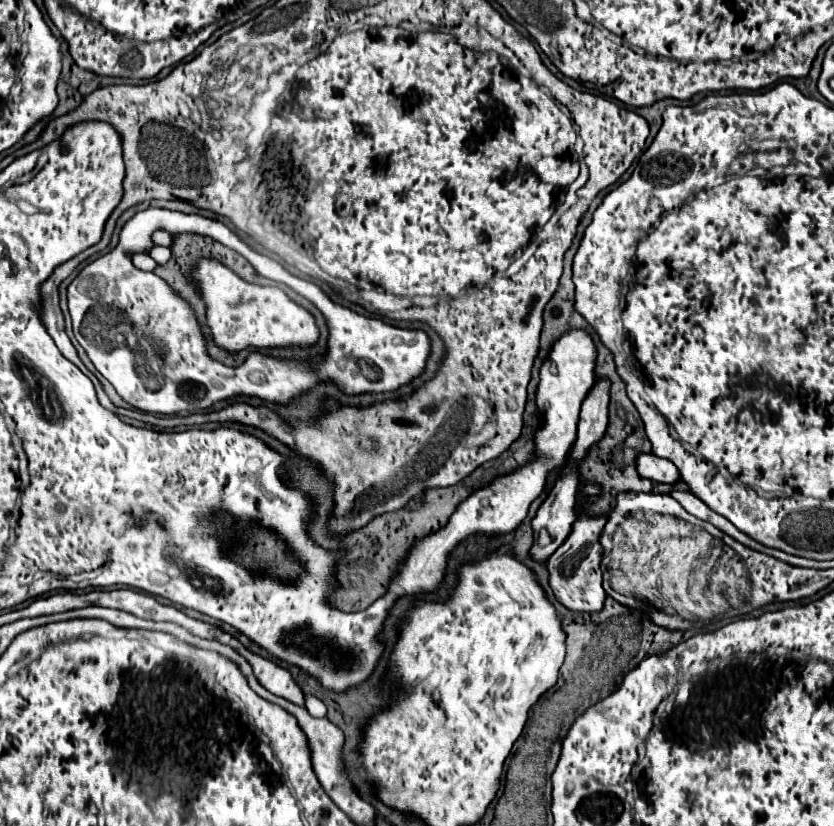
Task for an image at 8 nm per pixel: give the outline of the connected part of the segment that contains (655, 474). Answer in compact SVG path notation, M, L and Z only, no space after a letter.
M640 454L636 464L638 464L638 474L652 482L676 484L680 480L680 472L670 460L658 458L654 454Z

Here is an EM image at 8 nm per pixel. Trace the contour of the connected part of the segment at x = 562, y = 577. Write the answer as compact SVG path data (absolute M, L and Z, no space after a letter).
M580 508L578 518L572 526L570 536L564 540L564 544L550 556L548 570L550 570L550 586L554 590L554 596L570 610L578 612L598 612L604 606L606 592L602 588L602 544L600 544L600 532L604 530L604 524L608 516L600 514L594 516L588 510Z

